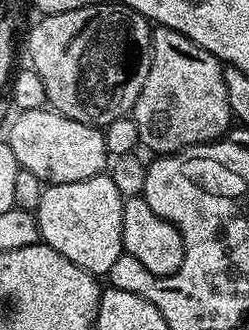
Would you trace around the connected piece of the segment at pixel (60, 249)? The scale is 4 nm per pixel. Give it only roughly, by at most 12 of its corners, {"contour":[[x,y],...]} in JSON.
{"contour":[[109,175],[47,184],[38,236],[95,275],[124,256]]}

